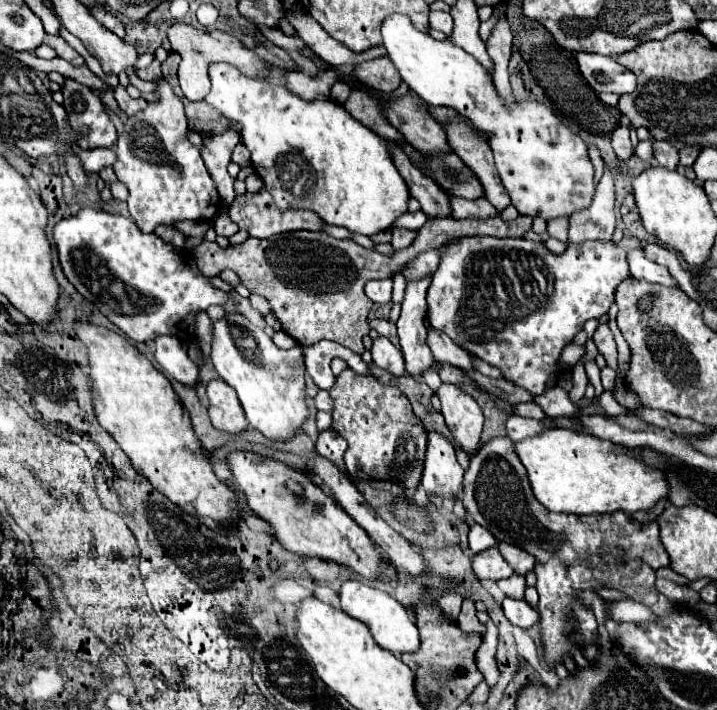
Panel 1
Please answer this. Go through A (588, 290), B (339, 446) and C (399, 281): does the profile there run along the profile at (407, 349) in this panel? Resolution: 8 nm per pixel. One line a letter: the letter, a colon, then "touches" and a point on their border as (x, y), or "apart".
A: touches (426, 299)
B: apart
C: touches (404, 293)

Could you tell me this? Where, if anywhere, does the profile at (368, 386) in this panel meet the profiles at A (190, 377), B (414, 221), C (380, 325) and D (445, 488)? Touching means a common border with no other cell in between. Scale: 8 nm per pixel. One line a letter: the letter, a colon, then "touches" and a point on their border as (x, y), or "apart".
A: apart
B: apart
C: apart
D: touches (424, 456)

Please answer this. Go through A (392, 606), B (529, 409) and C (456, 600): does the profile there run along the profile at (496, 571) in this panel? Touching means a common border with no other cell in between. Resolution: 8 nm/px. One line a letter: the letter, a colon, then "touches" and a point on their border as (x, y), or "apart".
A: apart
B: apart
C: apart

